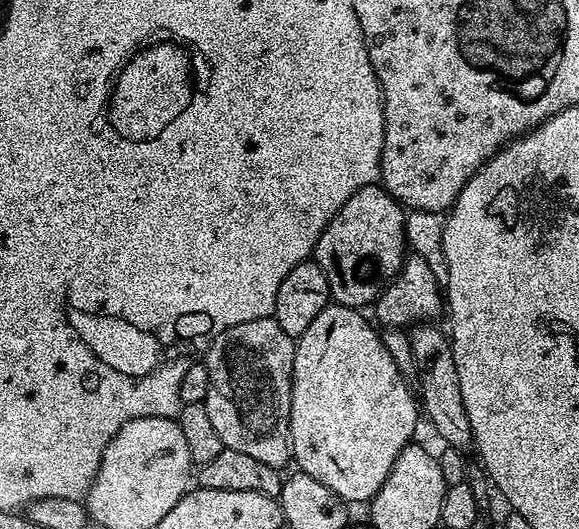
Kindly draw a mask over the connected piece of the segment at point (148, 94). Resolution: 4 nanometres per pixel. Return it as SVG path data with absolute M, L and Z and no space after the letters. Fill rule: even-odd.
M157 40L138 50L129 59L129 63L117 75L113 93L109 96L107 113L115 132L130 138L132 142L143 142L146 138L159 136L159 132L163 132L163 128L175 120L179 109L177 85L181 82L177 62L183 61L185 54L187 50L184 45L173 40Z

